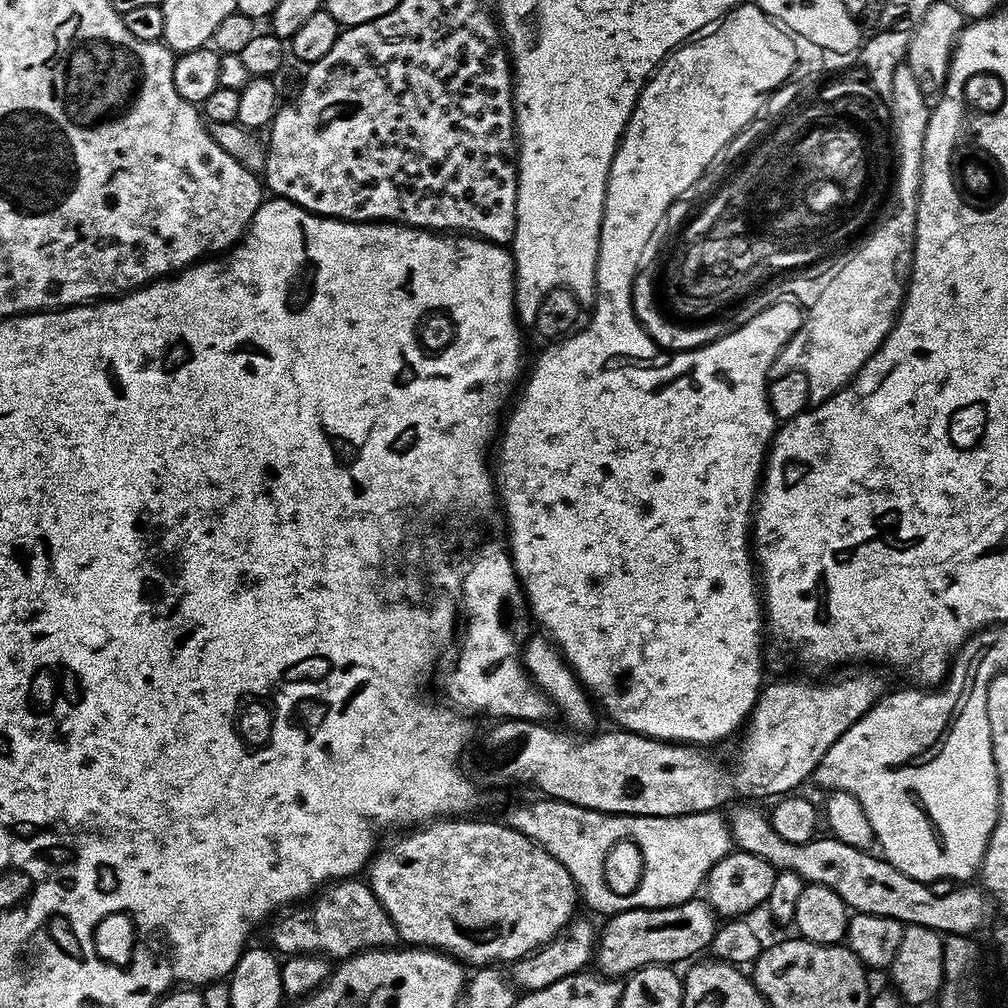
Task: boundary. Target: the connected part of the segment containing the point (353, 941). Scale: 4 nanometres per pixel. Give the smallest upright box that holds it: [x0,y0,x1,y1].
[271,878,398,962]

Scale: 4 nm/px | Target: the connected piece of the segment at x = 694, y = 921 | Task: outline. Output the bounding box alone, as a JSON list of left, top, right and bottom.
[594,898,718,978]

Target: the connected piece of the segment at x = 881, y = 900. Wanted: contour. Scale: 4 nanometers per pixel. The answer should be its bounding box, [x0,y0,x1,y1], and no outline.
[730,808,986,936]

